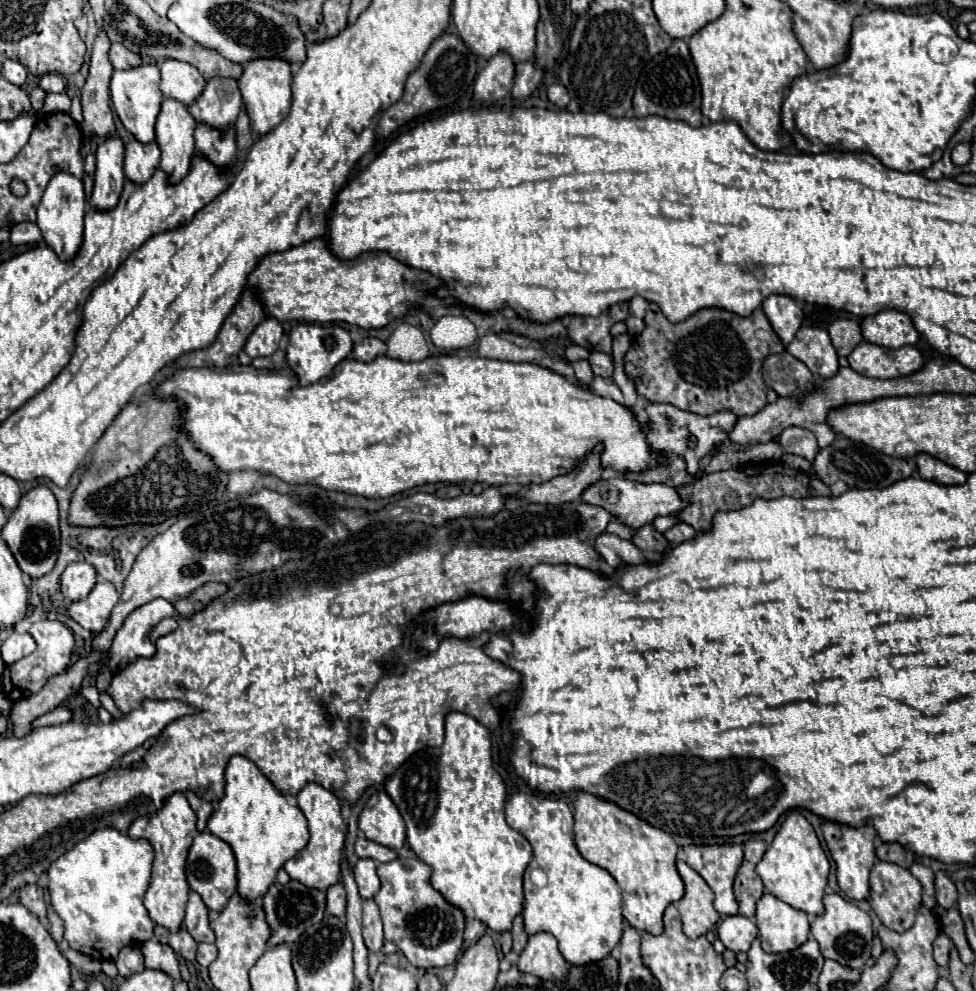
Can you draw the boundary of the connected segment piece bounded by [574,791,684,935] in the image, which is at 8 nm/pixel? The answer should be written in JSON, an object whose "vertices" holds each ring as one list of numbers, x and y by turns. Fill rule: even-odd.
{"vertices":[[580,791,574,801,574,843,586,861,606,869,622,887,626,921,638,931,660,933,664,909,684,895,684,883,676,871,674,839,616,803]]}

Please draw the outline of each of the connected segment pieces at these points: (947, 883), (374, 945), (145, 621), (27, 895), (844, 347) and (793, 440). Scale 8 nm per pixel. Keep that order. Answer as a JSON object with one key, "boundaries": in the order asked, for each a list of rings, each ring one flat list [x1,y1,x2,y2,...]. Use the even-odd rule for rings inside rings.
{"boundaries":[[[938,871,934,883,936,883,936,901,938,901,938,905,944,907,944,909,956,907,956,897,958,897,956,885,946,875,946,871]],[[364,899,362,901,362,921,364,921,364,943,368,947,368,951,380,951,384,937,382,937,382,921,380,921,380,913,378,913,378,905,374,903,374,899]],[[154,599,152,603,132,611,112,639,106,665,116,671,138,657,152,657,156,647,150,641,150,629,156,627,164,617,178,617,174,605,166,599]],[[24,885,20,889,20,903,24,907,28,907,28,911,32,911,42,923,46,923,46,899,44,899,44,891,38,885]],[[836,319,830,327,828,327,832,345,836,347,836,353,840,357,848,357,852,353,852,349,862,341,862,331,860,331,860,323,856,319]],[[788,427,788,431,784,431,780,435,780,445,782,445,782,451,784,453,800,455,800,457,808,459,810,463,820,453,820,447,818,447,816,437,810,431,800,429,800,427]]]}

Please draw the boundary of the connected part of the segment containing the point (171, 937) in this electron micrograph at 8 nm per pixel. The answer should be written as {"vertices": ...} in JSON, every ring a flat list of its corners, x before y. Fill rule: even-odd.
{"vertices":[[156,925,154,927,154,935,158,937,160,943,166,943,170,945,178,955,182,955,186,961,194,961,196,957,196,941,192,939,192,935,182,927,180,931,176,933,170,933,168,929,164,929,162,925]]}

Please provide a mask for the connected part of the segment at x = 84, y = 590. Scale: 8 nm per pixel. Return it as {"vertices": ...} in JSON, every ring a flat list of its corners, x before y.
{"vertices":[[70,563,60,577,60,591,70,601,86,599,96,585,96,569,88,563]]}

